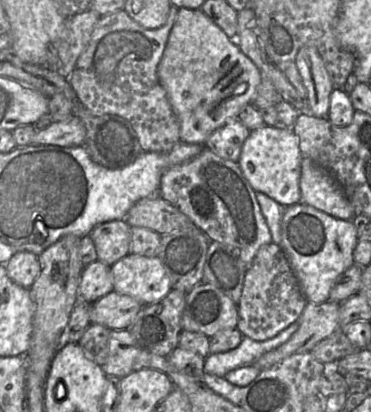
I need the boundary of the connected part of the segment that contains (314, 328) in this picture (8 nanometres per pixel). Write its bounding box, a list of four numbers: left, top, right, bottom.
[254,301,342,370]

